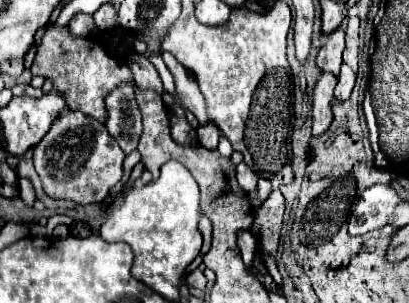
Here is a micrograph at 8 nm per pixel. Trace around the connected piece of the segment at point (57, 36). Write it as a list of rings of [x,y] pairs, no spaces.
[[[51,26],[45,30],[41,38],[37,56],[31,64],[33,76],[45,76],[53,80],[55,90],[65,92],[69,110],[79,110],[99,122],[107,120],[103,98],[109,90],[113,90],[123,80],[133,80],[125,62],[117,62],[111,58],[95,38],[73,38],[67,28]]]

